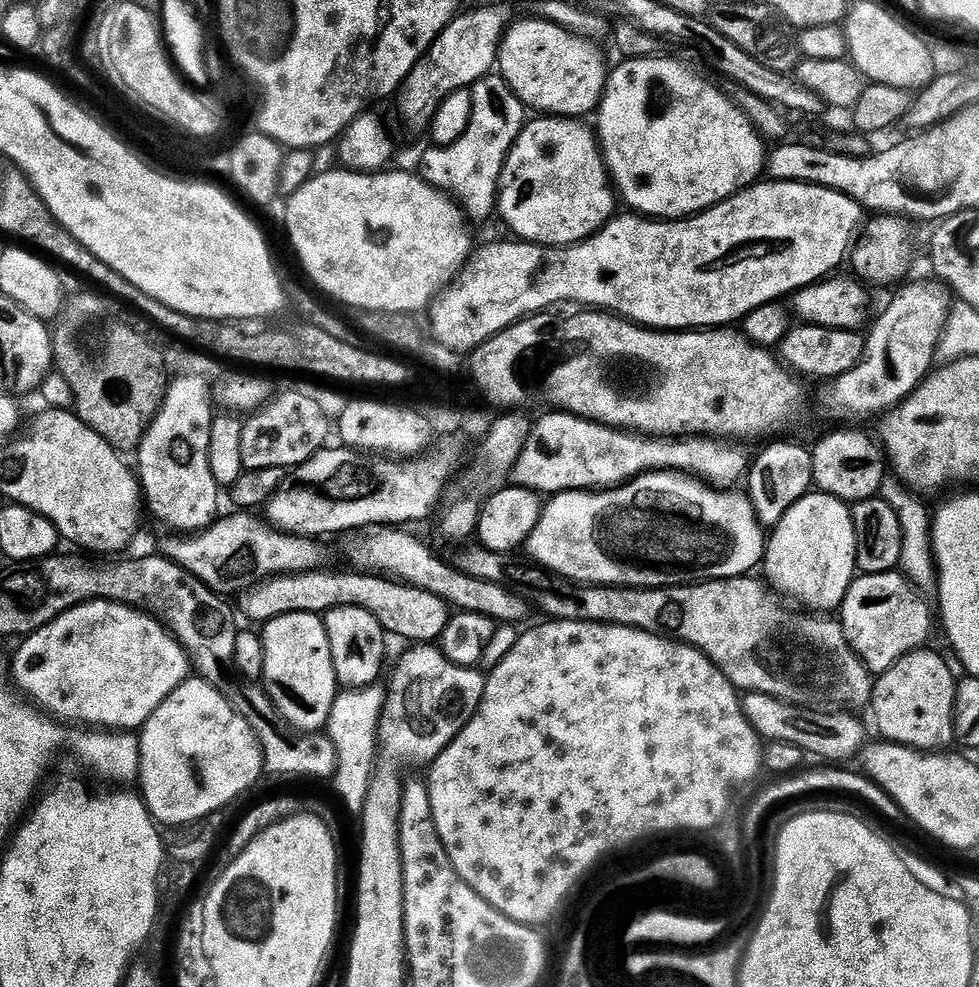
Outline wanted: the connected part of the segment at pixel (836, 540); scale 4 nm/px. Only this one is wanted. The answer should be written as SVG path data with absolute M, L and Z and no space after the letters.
M819 490L809 491L790 510L786 510L784 517L774 525L766 540L762 569L764 568L763 579L767 587L773 593L781 592L808 608L813 608L813 613L828 614L831 610L839 609L841 602L846 598L848 588L858 575L856 553L856 527L852 521L852 508L845 501L837 496L831 496Z

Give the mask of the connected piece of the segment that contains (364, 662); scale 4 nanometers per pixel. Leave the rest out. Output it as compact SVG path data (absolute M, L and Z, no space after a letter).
M338 607L323 617L330 638L331 656L334 658L337 683L353 691L375 685L384 666L387 633L369 611L360 607Z

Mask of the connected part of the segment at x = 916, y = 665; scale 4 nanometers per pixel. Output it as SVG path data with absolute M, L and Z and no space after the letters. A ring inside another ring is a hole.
M927 647L917 648L915 652L907 652L905 656L898 662L894 662L894 666L890 666L890 670L879 673L875 677L872 685L872 699L870 701L870 709L872 708L872 716L876 719L876 724L880 727L880 732L885 741L893 744L902 744L905 748L915 748L917 750L944 750L949 746L948 743L953 743L956 728L952 725L952 719L956 713L956 685L958 683L957 677L952 677L952 668L939 656L936 652L928 652Z

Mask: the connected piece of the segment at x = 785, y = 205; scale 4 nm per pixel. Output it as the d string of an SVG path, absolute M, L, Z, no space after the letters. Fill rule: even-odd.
M789 180L764 183L757 182L737 196L683 220L620 214L579 244L545 246L512 242L516 244L484 244L481 248L479 245L464 261L451 283L432 301L432 336L441 348L471 354L511 324L517 324L525 316L555 309L552 307L563 300L573 300L580 304L576 306L587 306L592 310L607 310L653 330L707 330L735 325L735 320L743 321L762 305L783 301L786 298L783 296L792 296L831 277L837 271L835 268L849 255L862 224L860 205L840 192L813 184L795 184ZM740 238L794 238L798 252L788 252L790 256L776 256L774 260L758 264L758 268L754 266L752 272L736 270L734 274L704 274L704 270L700 270L722 256L728 248L740 244Z

